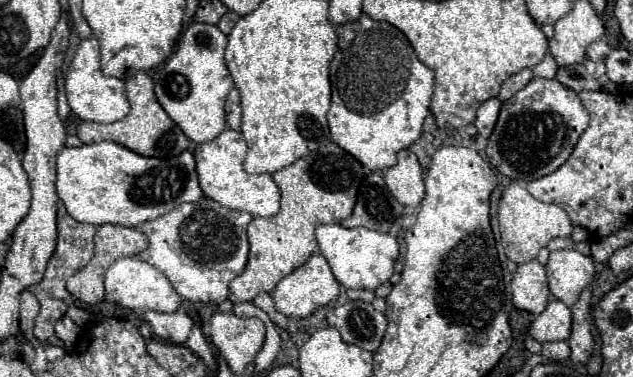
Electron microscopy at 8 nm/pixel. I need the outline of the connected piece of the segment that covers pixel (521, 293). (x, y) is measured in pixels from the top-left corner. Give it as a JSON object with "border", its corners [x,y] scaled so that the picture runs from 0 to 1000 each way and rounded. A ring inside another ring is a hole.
{"border":[[[844,687],[821,698],[809,729],[809,804],[837,830],[856,830],[866,804],[866,761],[859,708]]]}

